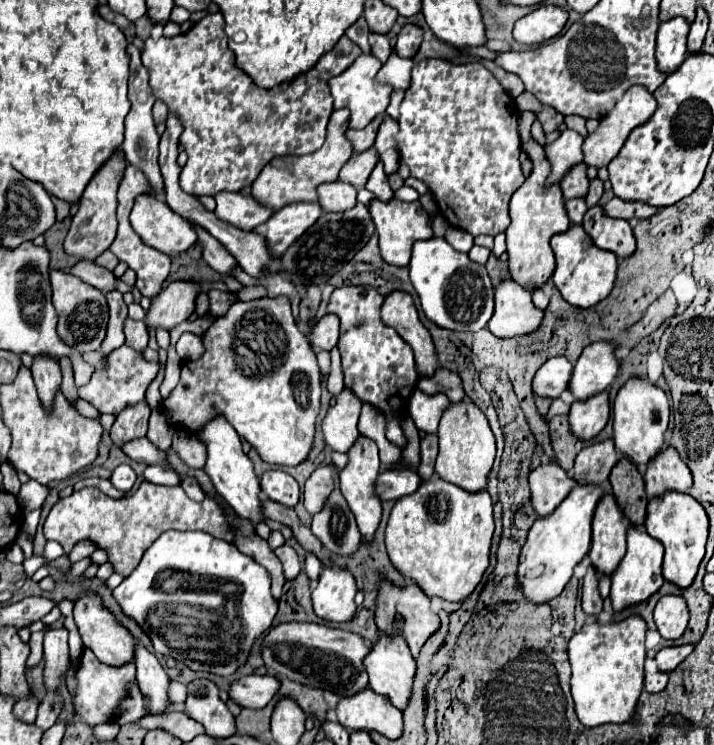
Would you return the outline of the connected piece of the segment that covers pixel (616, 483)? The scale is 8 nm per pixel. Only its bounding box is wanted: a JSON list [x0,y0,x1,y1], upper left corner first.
[609,457,647,525]

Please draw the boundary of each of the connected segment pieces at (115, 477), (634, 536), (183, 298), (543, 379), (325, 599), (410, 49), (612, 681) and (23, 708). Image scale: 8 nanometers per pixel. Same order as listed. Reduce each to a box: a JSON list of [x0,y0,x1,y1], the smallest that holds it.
[[111,465,135,493],[611,527,663,611],[145,281,199,331],[533,357,573,397],[311,565,357,623],[395,23,423,57],[569,615,645,727],[13,697,37,723]]

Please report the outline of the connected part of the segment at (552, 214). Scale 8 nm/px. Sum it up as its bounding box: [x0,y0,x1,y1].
[507,141,569,287]

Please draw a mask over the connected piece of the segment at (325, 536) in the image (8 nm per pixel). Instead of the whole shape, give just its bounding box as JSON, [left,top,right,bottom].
[311,477,361,555]

